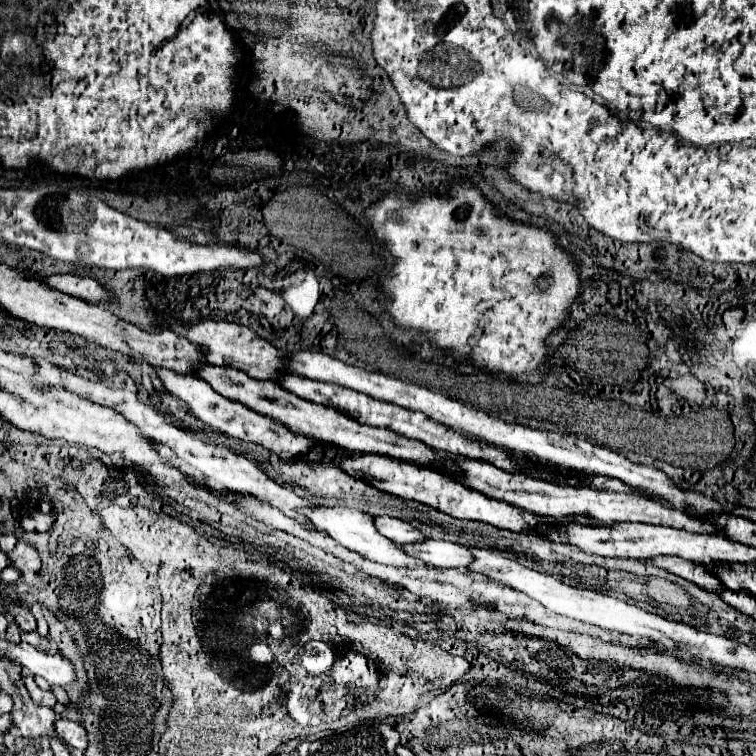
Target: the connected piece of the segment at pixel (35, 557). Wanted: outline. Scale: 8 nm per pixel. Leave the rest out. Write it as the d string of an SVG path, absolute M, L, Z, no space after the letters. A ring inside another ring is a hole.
M22 540L16 544L16 548L14 548L8 556L10 556L12 566L18 568L20 572L28 572L28 570L38 572L40 566L42 566L38 550L36 550L32 544L26 544L26 542L22 542Z

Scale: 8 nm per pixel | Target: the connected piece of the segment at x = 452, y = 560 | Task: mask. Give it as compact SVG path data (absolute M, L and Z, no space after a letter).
M424 540L420 544L402 544L400 546L408 556L422 560L424 564L436 568L462 568L470 562L470 550L452 542Z

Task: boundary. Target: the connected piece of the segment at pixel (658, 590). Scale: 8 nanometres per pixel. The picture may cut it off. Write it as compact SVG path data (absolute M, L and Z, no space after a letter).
M652 578L652 580L646 582L646 586L648 586L650 598L660 602L660 604L668 604L668 606L674 606L674 608L690 608L694 604L692 596L684 588L672 584L668 580Z

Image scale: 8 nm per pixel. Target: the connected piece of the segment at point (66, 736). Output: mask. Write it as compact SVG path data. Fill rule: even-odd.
M58 718L58 722L54 722L54 728L58 728L58 738L62 738L62 742L66 742L70 748L76 748L80 752L86 750L86 730L80 724L68 718Z

